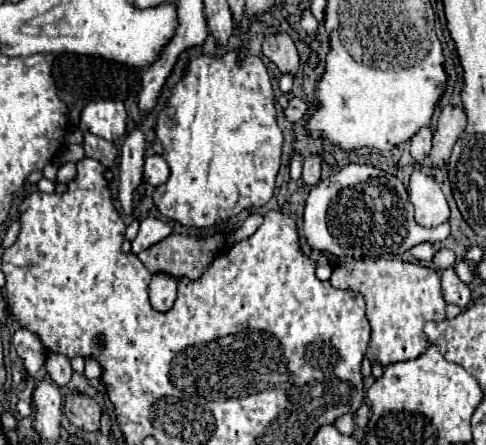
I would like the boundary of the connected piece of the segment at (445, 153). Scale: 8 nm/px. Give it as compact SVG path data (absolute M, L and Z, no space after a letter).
M455 105L443 107L437 121L437 129L433 133L433 149L429 155L433 167L443 167L449 161L453 145L465 131L465 127L467 127L467 115L461 107Z

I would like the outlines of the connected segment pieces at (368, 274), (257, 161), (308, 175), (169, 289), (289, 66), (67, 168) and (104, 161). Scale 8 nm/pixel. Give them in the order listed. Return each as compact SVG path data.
M363 259L351 263L347 269L335 269L331 283L337 289L355 289L363 293L371 325L367 357L371 363L381 363L383 367L397 361L417 359L429 347L423 325L427 321L445 319L445 299L441 295L439 275L433 267L401 259Z
M231 51L221 59L205 55L193 59L185 77L173 89L169 105L157 119L153 149L169 163L171 175L167 183L155 189L153 201L161 215L175 219L181 225L207 229L235 217L243 209L259 209L273 197L275 177L281 165L283 133L275 121L271 79L261 59L245 57L243 65L237 65L237 57L237 51Z
M311 153L305 157L305 165L303 165L303 181L307 185L315 185L321 179L321 155Z
M153 273L149 283L149 299L157 311L167 311L177 297L177 279L169 273Z
M287 33L267 35L263 41L263 55L269 57L281 73L295 75L299 69L299 53Z
M65 163L65 165L59 169L59 173L57 173L57 181L59 181L59 183L71 183L75 177L77 177L77 167L75 167L75 163Z
M85 131L83 147L85 147L85 155L99 161L103 167L113 167L117 155L119 155L119 149L113 143L109 143L109 141L101 139L101 137L95 137L95 135L87 133L87 131Z

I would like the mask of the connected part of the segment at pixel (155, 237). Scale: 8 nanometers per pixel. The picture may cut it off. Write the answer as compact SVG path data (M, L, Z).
M147 217L147 219L141 221L139 233L137 233L135 241L131 243L131 245L133 245L131 249L133 249L133 253L141 253L143 249L159 243L161 239L165 239L165 237L169 237L169 235L171 235L171 233L169 233L165 221L163 221L163 223L157 223L155 217Z

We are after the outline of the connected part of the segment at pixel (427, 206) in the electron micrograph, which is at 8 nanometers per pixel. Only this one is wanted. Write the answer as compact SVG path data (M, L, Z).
M415 171L411 175L411 181L409 181L409 199L415 205L415 221L419 225L423 225L423 227L437 227L437 225L441 225L441 223L445 223L449 219L449 205L445 201L443 191L439 189L439 185L431 177L427 177L421 171Z

